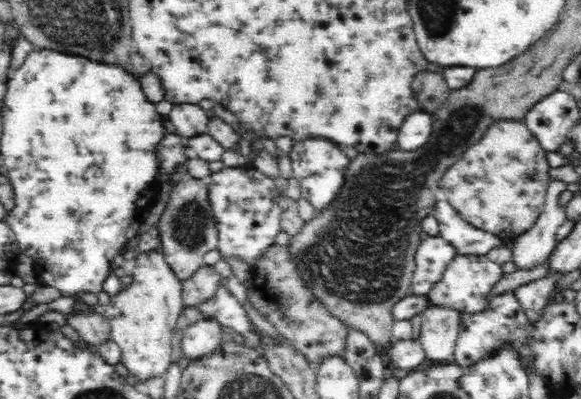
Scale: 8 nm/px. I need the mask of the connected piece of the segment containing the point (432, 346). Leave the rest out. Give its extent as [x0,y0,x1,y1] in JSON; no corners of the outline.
[418,304,463,362]

